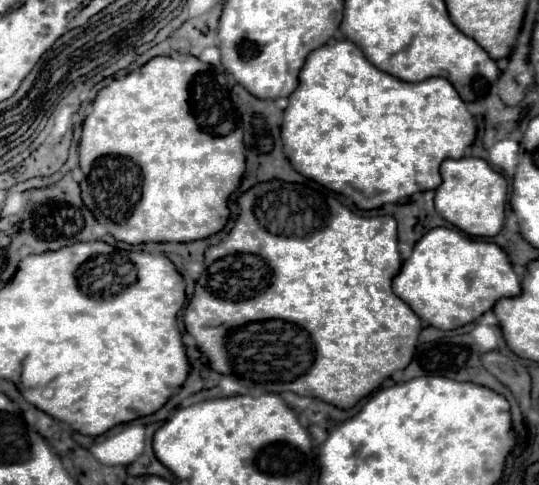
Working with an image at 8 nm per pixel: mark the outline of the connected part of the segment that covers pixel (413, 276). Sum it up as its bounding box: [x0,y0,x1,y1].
[394,228,522,330]

